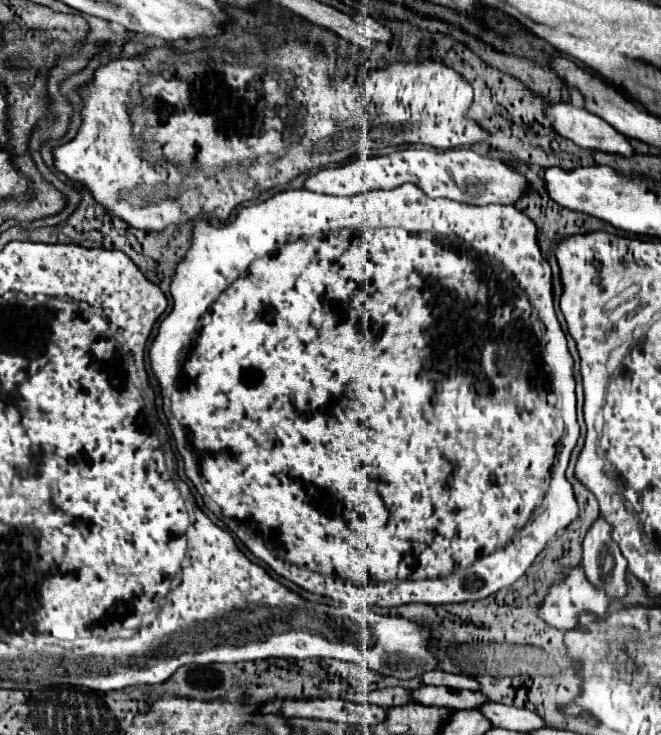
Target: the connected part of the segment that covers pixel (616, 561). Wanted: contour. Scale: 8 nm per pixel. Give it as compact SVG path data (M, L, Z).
M602 515L590 525L582 545L582 567L586 577L604 587L610 597L622 597L626 593L626 559L612 539L610 527L612 525Z

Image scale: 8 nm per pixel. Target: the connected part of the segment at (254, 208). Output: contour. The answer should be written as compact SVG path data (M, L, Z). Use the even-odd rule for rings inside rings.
M406 183L406 185L400 185L400 187L396 187L396 189L390 189L390 191L382 191L382 189L374 189L374 191L366 191L366 193L360 193L360 195L354 195L354 197L336 197L336 195L322 195L322 193L314 193L314 191L306 191L306 189L302 189L302 191L282 191L282 193L276 193L276 195L274 195L274 197L270 197L270 199L268 199L268 201L262 201L262 203L256 203L256 205L250 205L250 207L244 207L244 209L242 209L242 211L240 211L240 213L238 213L238 217L236 217L236 219L234 219L234 221L232 221L232 223L224 223L224 225L212 225L212 223L208 223L208 221L204 221L204 219L200 219L200 221L196 221L196 225L194 225L194 239L192 239L192 243L190 243L190 249L188 249L188 253L186 253L186 257L184 257L184 259L182 259L182 261L180 261L180 263L178 263L178 267L176 267L176 273L174 273L174 279L172 279L172 285L170 285L170 293L172 293L172 299L174 299L174 307L172 307L172 311L170 311L170 315L168 315L168 317L166 317L166 319L164 319L164 321L162 321L162 323L160 323L160 331L158 331L158 337L156 337L156 339L154 339L154 343L152 343L152 347L150 347L150 361L152 361L152 369L154 369L154 375L156 375L156 377L158 377L158 381L160 381L160 387L162 387L162 395L164 395L164 397L166 397L166 383L168 383L168 401L164 401L164 403L166 403L166 407L168 407L168 403L170 403L170 405L172 405L172 407L170 407L170 413L172 413L172 415L174 415L174 417L176 417L176 419L178 419L178 423L180 423L180 425L182 425L182 427L184 427L184 431L172 431L172 433L174 433L174 439L176 439L176 447L178 447L178 451L180 451L180 453L182 453L182 457L184 457L184 465L186 465L186 475L188 475L188 477L190 477L190 479L192 479L192 481L194 481L194 485L196 485L196 489L198 489L198 491L200 491L200 495L202 495L202 499L204 499L204 503L206 503L206 507L208 507L208 509L210 509L210 511L214 511L214 513L216 513L216 515L218 515L218 517L222 517L222 521L224 521L224 523L226 523L226 525L228 525L228 527L230 527L230 531L234 531L234 533L236 533L236 535L238 535L238 539L240 539L240 541L242 541L242 543L244 543L244 545L246 545L246 547L248 547L248 549L250 549L250 551L252 551L252 553L254 553L254 555L256 555L256 557L258 557L258 559L262 559L262 561L264 561L264 563L266 563L266 565L270 565L270 567L272 567L272 569L274 569L274 571L276 571L276 573L278 573L278 575L282 575L282 577L286 577L286 579L290 579L290 581L292 581L292 583L296 583L296 585L298 585L298 587L302 587L302 589L306 589L306 591L312 591L312 593L318 593L318 595L324 595L324 597L330 597L330 599L334 599L334 601L338 601L338 603L344 603L344 605L350 605L350 603L358 603L358 605L378 605L378 607L400 607L400 605L406 605L406 603L430 603L430 605L442 605L442 603L464 603L464 601L476 601L476 599L484 599L484 597L488 597L488 595L492 595L492 593L496 593L496 591L500 591L500 589L502 589L502 587L510 587L510 585L512 585L512 583L514 583L514 581L516 581L516 579L520 579L520 577L522 577L522 575L524 575L524 571L526 571L526 569L528 569L528 567L530 567L530 563L532 563L532 561L534 561L534 559L536 559L536 555L538 555L538 553L540 553L540 551L542 551L542 549L544 549L544 545L546 545L546 543L548 543L548 541L550 541L550 539L552 539L552 537L554 537L554 535L556 535L556 531L558 531L558 529L562 529L562 527L566 527L566 525L568 525L568 523L570 523L570 521L572 521L572 519L574 519L574 517L576 517L576 515L578 515L578 503L576 503L576 495L574 495L574 489L572 489L572 485L570 485L570 481L568 481L568 479L566 479L566 475L564 475L564 471L566 471L566 469L567 469L567 467L568 467L568 464L569 464L569 460L570 460L570 456L571 456L571 453L572 453L572 450L573 450L573 448L574 448L574 447L575 447L575 446L576 446L576 444L577 444L577 440L578 440L578 421L577 421L577 414L576 414L576 393L574 393L574 379L572 379L572 365L574 365L574 361L572 361L572 355L570 355L570 351L568 351L568 343L566 343L566 335L564 335L564 331L562 331L562 327L560 327L560 323L558 323L558 319L556 319L556 313L554 313L554 301L552 301L552 271L550 271L550 265L548 265L548 263L546 263L546 259L544 259L544 257L542 257L542 253L540 253L540 247L538 247L538 243L536 243L536 225L534 225L534 223L532 223L532 221L530 221L530 219L528 219L528 217L526 217L526 215L524 215L524 213L520 213L520 211L518 211L518 209L516 209L516 207L496 207L496 205L490 205L490 207L466 207L466 205L460 205L460 203L450 203L450 201L448 201L448 199L430 199L430 197L426 197L426 195L422 195L422 191L418 191L418 187L414 187L414 185L412 185L412 183ZM438 315L440 315L440 347L438 347L438 339L436 339L436 335L434 335L434 327L436 327L436 317L438 317ZM486 349L488 349L488 355L492 355L492 357L490 357L490 359L492 359L492 361L484 361L484 359L482 359L482 357L484 357L484 353L486 353ZM284 561L286 561L286 563L294 563L294 565L296 565L296 567L298 567L298 569L286 569L286 567L284 567ZM424 579L440 579L440 581L444 581L444 583L420 583L420 581L424 581Z

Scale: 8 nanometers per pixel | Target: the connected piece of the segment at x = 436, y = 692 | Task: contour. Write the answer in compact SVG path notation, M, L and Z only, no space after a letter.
M424 685L420 689L414 689L412 693L414 703L428 705L428 707L450 707L450 709L478 709L478 703L484 703L486 697L478 691L460 691L450 687L430 687Z

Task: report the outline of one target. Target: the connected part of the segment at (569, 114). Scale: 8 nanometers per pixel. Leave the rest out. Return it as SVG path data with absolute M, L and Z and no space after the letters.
M556 103L552 107L552 115L554 129L580 147L622 153L626 157L634 153L628 139L620 131L608 125L602 117L586 111L584 107L576 107L572 103Z

